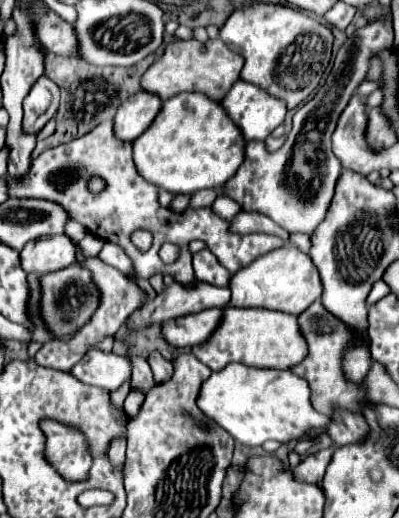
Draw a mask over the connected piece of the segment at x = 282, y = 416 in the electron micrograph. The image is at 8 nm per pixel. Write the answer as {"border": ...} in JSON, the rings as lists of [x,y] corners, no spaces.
{"border":[[[229,363],[225,369],[211,373],[201,385],[197,407],[233,439],[247,447],[257,447],[269,439],[287,443],[291,439],[301,439],[311,427],[327,427],[330,418],[315,413],[309,395],[307,381],[291,371]]]}

